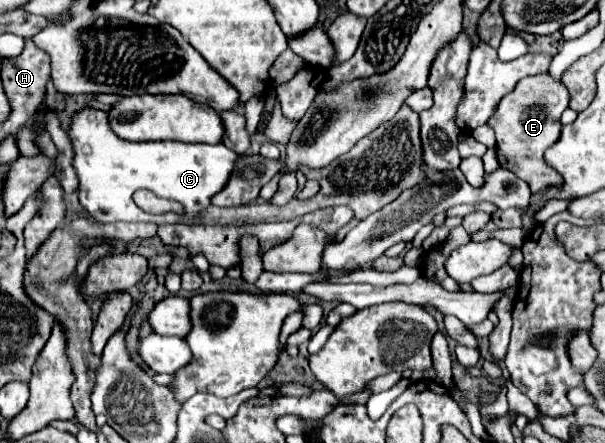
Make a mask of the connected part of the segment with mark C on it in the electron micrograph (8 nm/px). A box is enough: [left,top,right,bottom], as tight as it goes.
[66,108,236,224]

